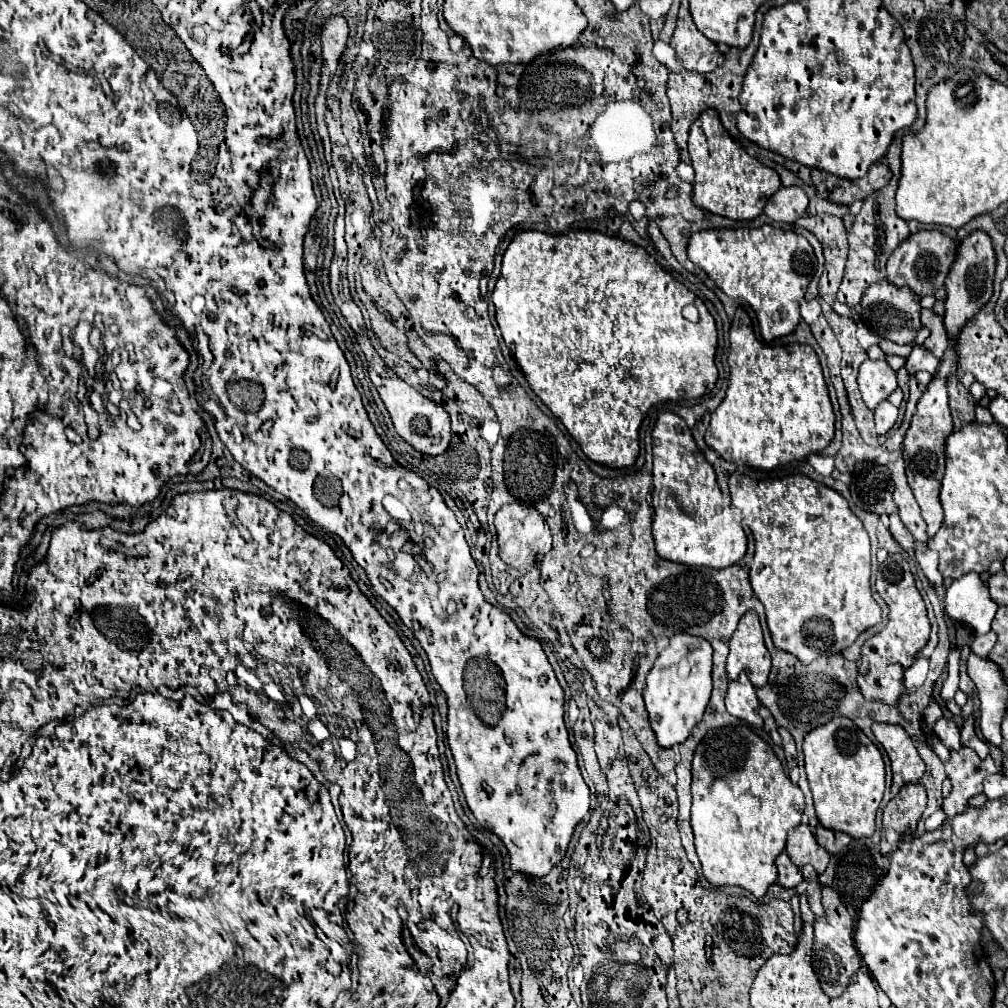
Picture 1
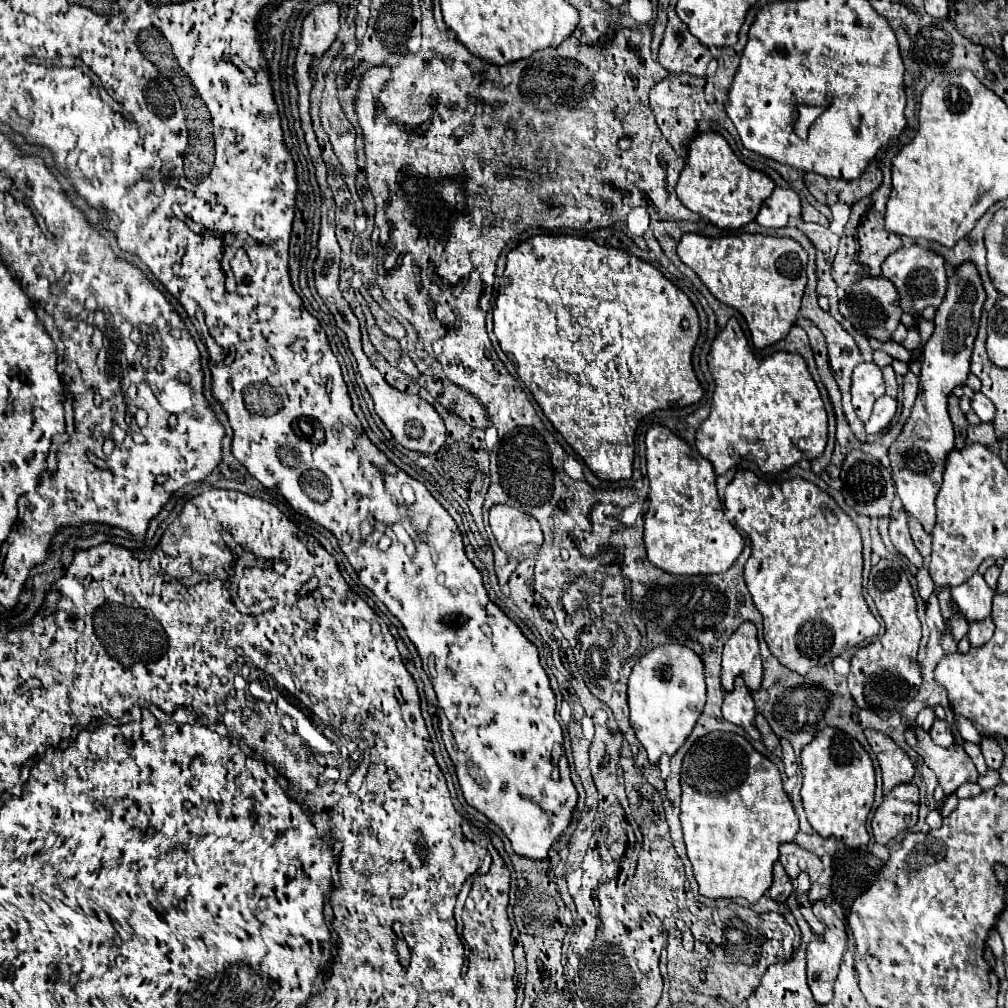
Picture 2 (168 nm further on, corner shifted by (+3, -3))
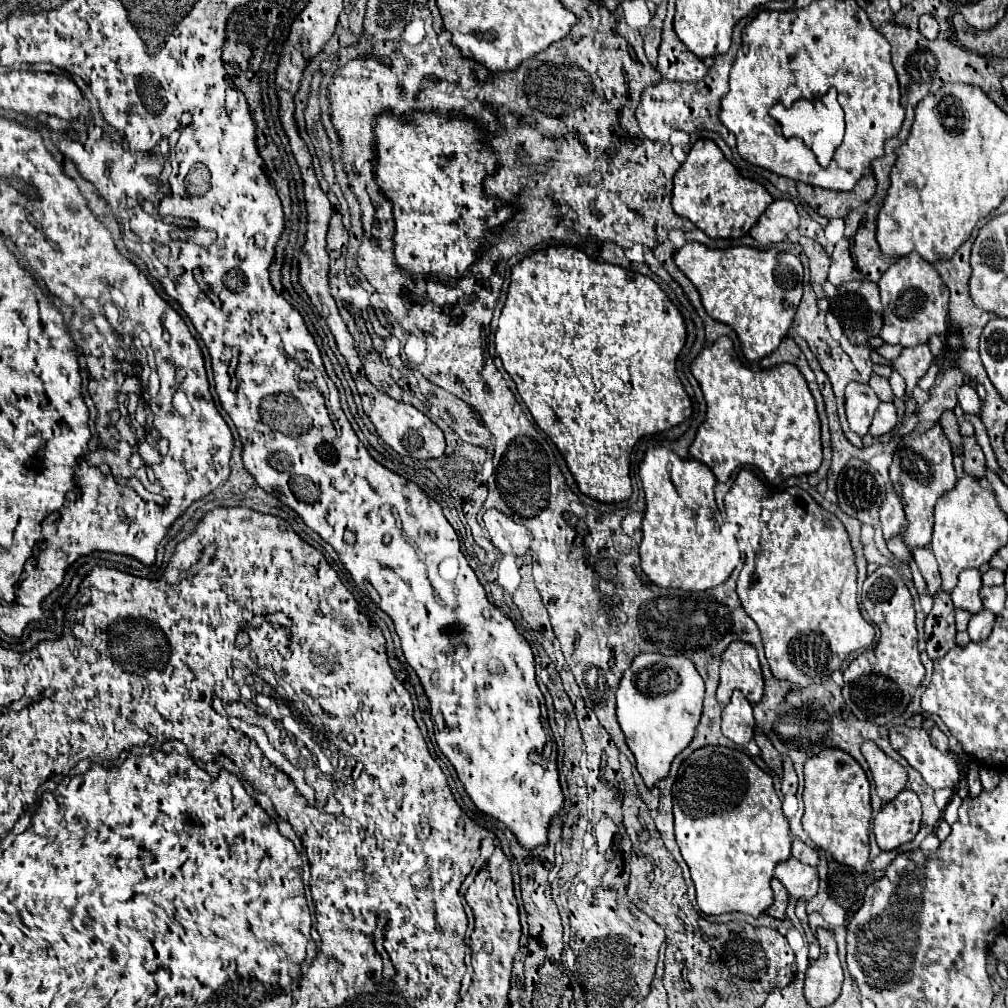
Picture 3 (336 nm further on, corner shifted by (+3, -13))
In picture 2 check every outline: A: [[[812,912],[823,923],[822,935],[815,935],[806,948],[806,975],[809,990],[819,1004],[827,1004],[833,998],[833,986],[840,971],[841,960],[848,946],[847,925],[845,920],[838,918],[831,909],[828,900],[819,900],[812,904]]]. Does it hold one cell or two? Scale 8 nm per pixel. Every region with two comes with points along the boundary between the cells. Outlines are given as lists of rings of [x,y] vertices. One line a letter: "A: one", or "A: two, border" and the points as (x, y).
A: one

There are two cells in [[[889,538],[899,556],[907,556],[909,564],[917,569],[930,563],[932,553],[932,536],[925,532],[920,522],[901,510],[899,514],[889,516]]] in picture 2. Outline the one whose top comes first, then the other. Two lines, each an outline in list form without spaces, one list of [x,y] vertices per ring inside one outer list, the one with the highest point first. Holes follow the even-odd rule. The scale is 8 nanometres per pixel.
[[[901,510],[899,514],[890,514],[889,516],[889,538],[894,548],[898,550],[899,556],[907,556],[909,564],[914,565],[917,569],[924,567],[924,558],[916,550],[908,526],[908,514]]]
[[[908,515],[908,526],[913,539],[913,544],[916,546],[916,550],[924,558],[925,565],[930,563],[932,553],[932,536],[925,532],[920,522],[914,518],[914,516]]]

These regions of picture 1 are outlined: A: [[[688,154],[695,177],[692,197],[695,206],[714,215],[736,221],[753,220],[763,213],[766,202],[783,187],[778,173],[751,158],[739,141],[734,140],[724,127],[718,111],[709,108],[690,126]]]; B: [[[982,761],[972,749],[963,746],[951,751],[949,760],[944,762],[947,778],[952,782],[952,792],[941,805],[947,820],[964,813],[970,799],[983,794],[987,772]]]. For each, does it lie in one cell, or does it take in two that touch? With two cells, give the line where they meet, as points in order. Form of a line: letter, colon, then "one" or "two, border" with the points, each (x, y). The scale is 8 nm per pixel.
A: one
B: one

